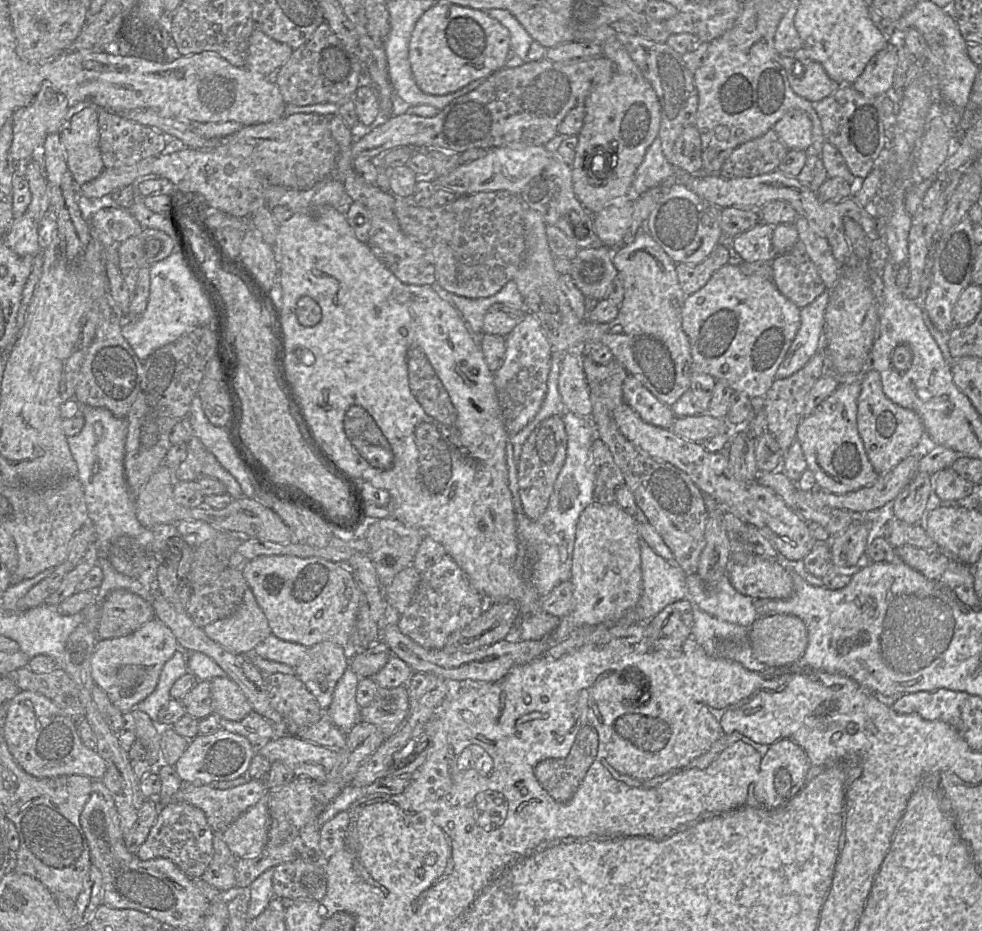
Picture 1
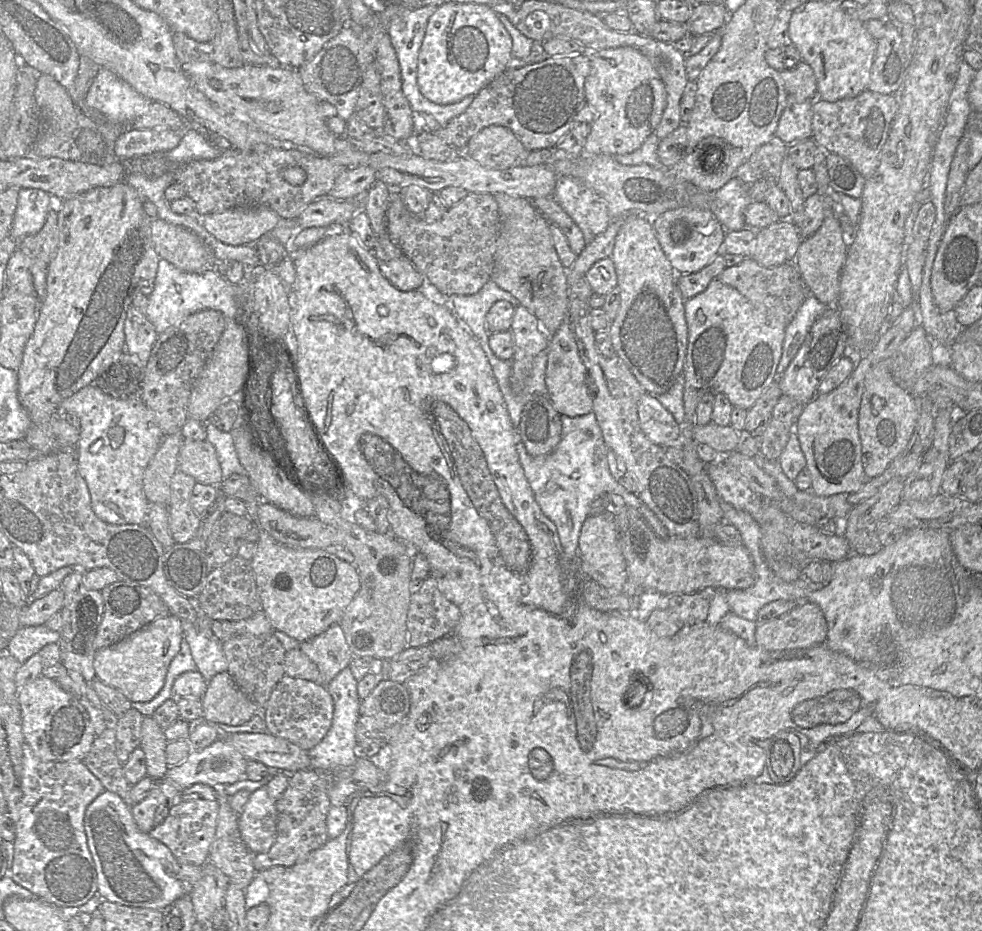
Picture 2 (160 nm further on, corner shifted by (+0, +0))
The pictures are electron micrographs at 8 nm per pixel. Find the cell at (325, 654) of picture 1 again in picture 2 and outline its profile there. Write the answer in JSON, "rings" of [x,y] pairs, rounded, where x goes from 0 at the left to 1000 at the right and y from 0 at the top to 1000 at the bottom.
{"rings":[[[345,669],[316,687],[305,690],[305,697],[324,716],[331,738],[356,714],[359,706]]]}

